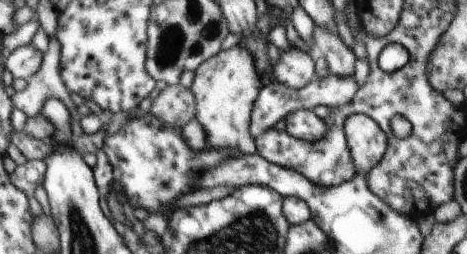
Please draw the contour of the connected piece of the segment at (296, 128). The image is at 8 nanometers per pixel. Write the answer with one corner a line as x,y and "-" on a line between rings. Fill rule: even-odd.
310,109
291,112
283,118
285,131
296,139
314,142
326,138
328,126

